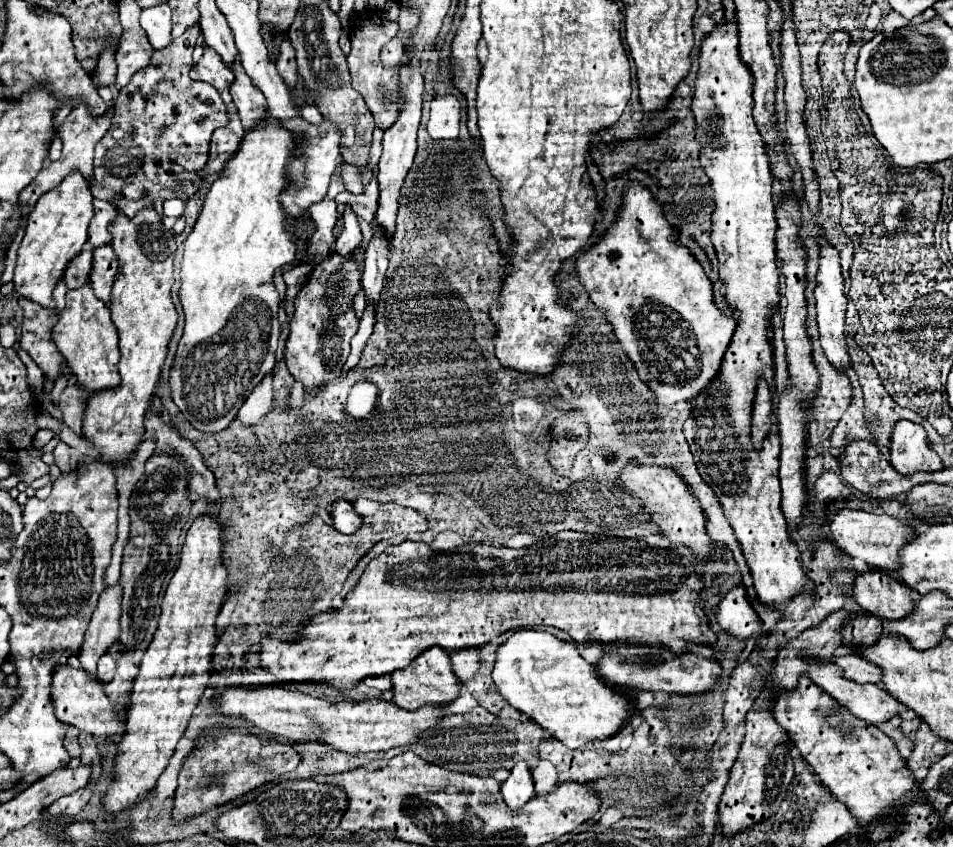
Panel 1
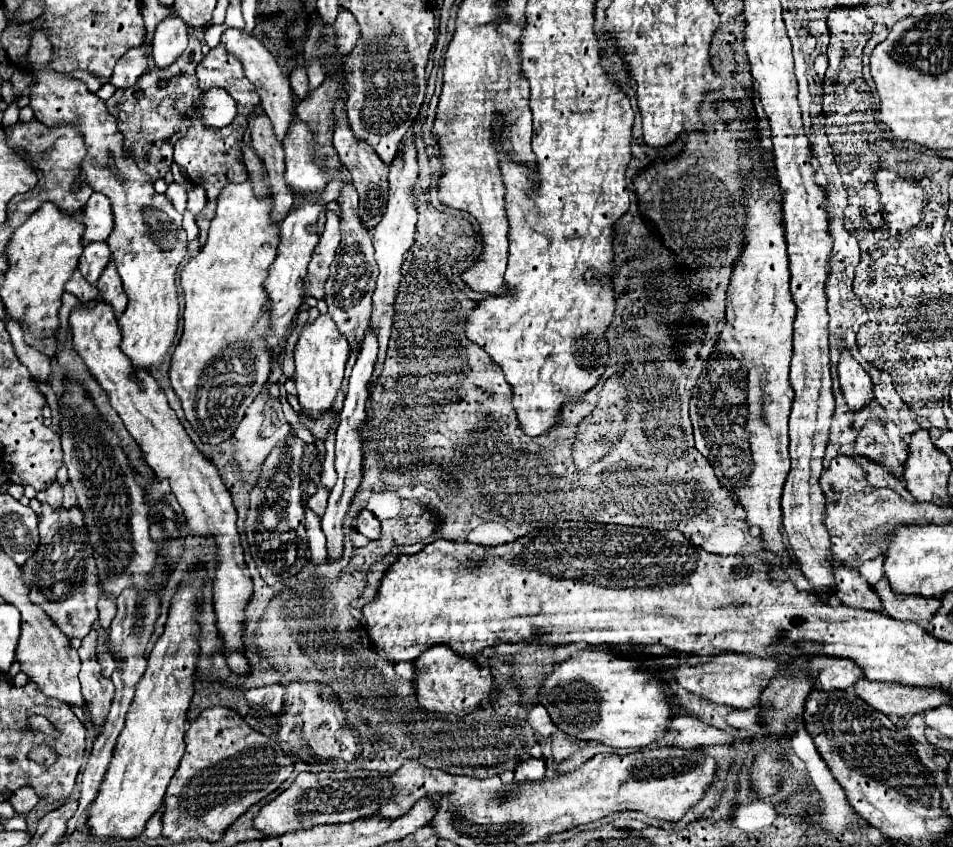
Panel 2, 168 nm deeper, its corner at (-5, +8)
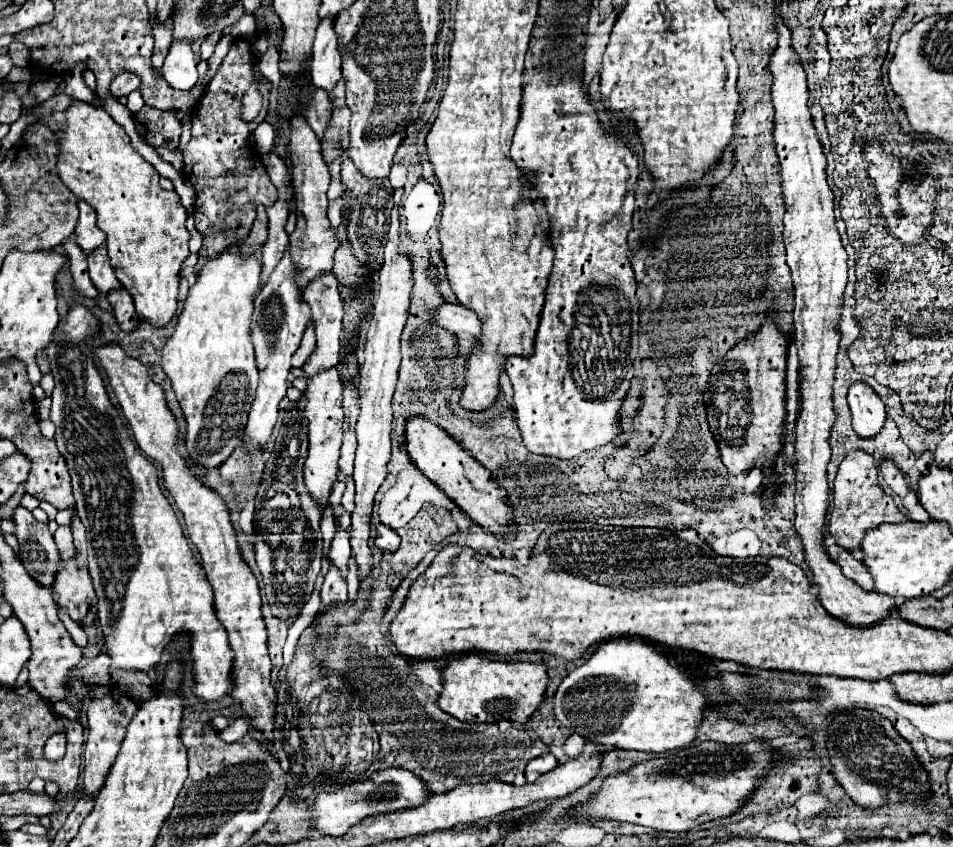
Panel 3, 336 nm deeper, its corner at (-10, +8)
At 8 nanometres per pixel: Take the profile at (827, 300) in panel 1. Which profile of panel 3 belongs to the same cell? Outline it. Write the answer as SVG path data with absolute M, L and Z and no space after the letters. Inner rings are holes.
M854 382L848 392L848 402L852 410L852 428L860 438L874 438L884 422L886 412L880 396L864 382Z

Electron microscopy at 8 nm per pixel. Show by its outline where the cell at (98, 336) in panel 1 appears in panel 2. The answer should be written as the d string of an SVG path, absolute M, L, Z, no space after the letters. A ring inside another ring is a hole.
M95 300L93 306L89 306L89 302L81 302L69 316L69 324L71 324L71 330L73 330L73 348L77 350L77 354L83 358L85 366L89 368L91 376L99 382L99 386L107 392L109 400L111 400L111 406L115 408L115 412L121 416L125 428L129 430L129 434L135 438L135 442L141 446L143 450L143 456L145 456L145 462L153 468L153 472L163 480L163 478L169 478L171 480L171 492L175 494L177 502L181 504L183 512L185 512L185 520L191 528L193 534L201 534L201 536L207 536L207 534L213 534L215 536L215 542L219 546L219 568L217 568L217 576L215 576L215 588L213 588L213 600L215 600L215 614L217 614L217 628L219 628L219 636L223 638L223 644L225 644L225 658L227 658L227 664L233 672L237 674L247 674L249 672L249 666L247 666L247 660L245 656L241 654L243 650L243 620L245 620L245 614L243 614L243 608L245 604L249 602L251 598L251 592L253 592L253 582L251 582L251 574L247 570L247 564L243 560L243 548L241 548L241 538L239 538L239 532L237 532L237 510L233 506L233 498L229 494L229 490L225 488L221 476L219 476L219 470L215 468L215 464L199 452L199 448L193 444L193 440L187 436L183 424L179 422L177 414L173 412L173 408L169 406L163 390L157 386L155 378L145 372L145 370L139 370L139 380L143 382L143 386L139 386L133 378L131 378L131 372L133 372L133 366L131 362L127 360L127 356L123 356L123 352L119 350L119 342L121 342L121 332L119 332L119 326L117 326L117 318L113 314L113 306L105 300Z

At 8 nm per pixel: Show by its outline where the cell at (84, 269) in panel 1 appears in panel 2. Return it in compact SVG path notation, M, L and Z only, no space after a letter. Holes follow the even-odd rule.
M89 242L85 246L83 256L79 258L79 272L89 284L95 284L109 260L111 260L111 252L105 242Z

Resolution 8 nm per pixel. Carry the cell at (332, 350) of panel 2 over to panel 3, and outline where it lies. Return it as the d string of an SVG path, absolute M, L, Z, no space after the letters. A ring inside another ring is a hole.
M330 368L324 370L312 378L308 378L306 388L306 418L308 418L308 458L304 462L304 484L310 494L310 498L324 508L330 504L332 486L338 476L338 458L340 458L340 446L342 446L342 382L338 378L338 370Z

